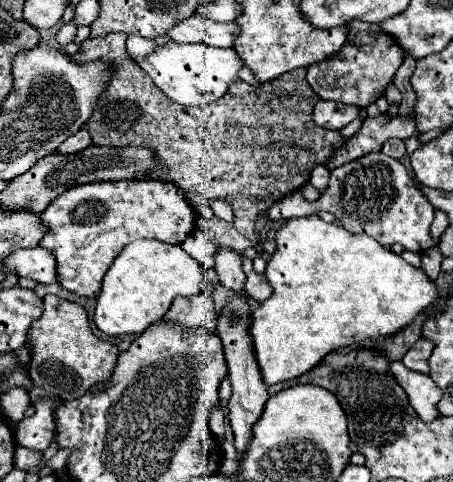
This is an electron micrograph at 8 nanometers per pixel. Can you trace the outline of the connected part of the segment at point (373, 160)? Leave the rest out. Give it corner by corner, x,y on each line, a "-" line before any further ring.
383,152
361,156
349,164
331,170
329,188
315,204
307,202
301,192
295,192
293,196
275,204
273,210
269,210
269,218
281,222
281,218
295,218
311,212
317,214
321,210
331,212
345,230
353,234
363,232
375,238
385,248
393,246
395,242
401,244
405,250
413,252
423,252
435,246
429,236
429,226
435,214
433,204
429,204
425,194
417,188
417,184
413,184
413,178
409,176
407,168
399,160

